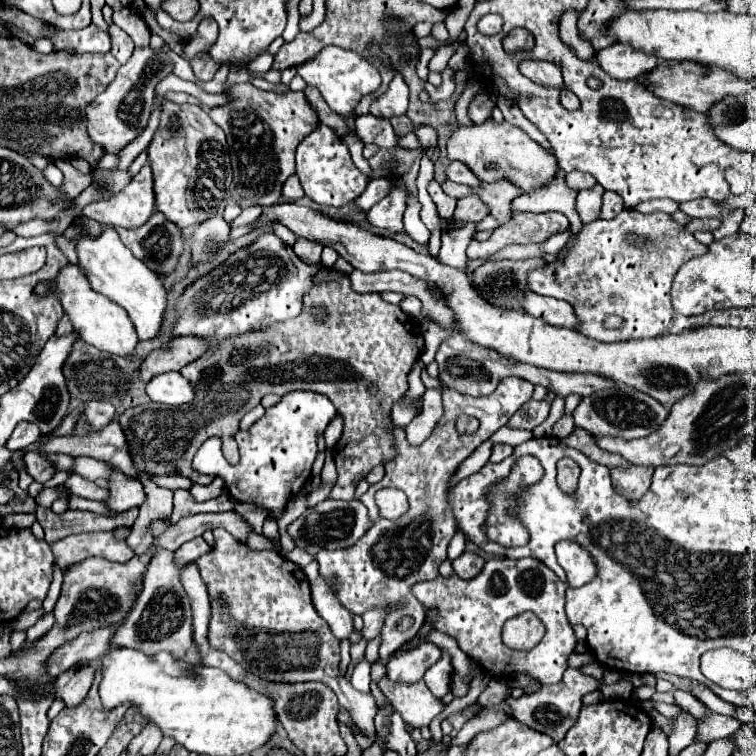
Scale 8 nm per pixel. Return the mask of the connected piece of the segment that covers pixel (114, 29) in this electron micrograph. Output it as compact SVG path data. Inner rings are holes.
M115 23L109 25L109 37L111 37L111 53L119 63L127 63L127 59L133 53L133 41L131 37L119 29Z

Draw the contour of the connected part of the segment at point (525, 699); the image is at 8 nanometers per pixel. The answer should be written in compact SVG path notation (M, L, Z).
M569 667L563 673L563 681L557 685L543 685L541 691L533 693L533 695L521 695L519 699L509 699L509 707L513 709L513 719L525 723L529 729L539 731L549 735L555 743L559 743L565 733L575 725L577 717L579 717L579 709L581 709L581 697L585 693L591 693L597 689L601 681L583 675L579 669Z

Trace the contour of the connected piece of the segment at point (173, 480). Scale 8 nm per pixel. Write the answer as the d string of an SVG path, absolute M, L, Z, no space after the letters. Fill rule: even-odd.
M157 475L153 481L165 489L191 489L193 485L191 479L185 479L183 475Z

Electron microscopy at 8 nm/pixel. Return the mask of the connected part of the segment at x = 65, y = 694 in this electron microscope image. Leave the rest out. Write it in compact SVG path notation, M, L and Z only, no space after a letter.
M83 665L83 667L71 667L69 671L61 673L57 677L57 681L53 683L55 687L55 695L61 697L65 701L65 705L79 705L91 683L93 683L93 675L95 675L95 665Z

